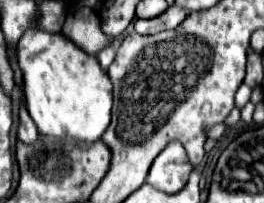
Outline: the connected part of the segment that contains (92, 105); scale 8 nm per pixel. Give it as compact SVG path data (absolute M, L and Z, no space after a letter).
M30 26L18 42L18 64L24 72L24 96L38 132L54 138L78 138L96 142L110 124L112 82L96 56L84 54L62 34L50 34Z

